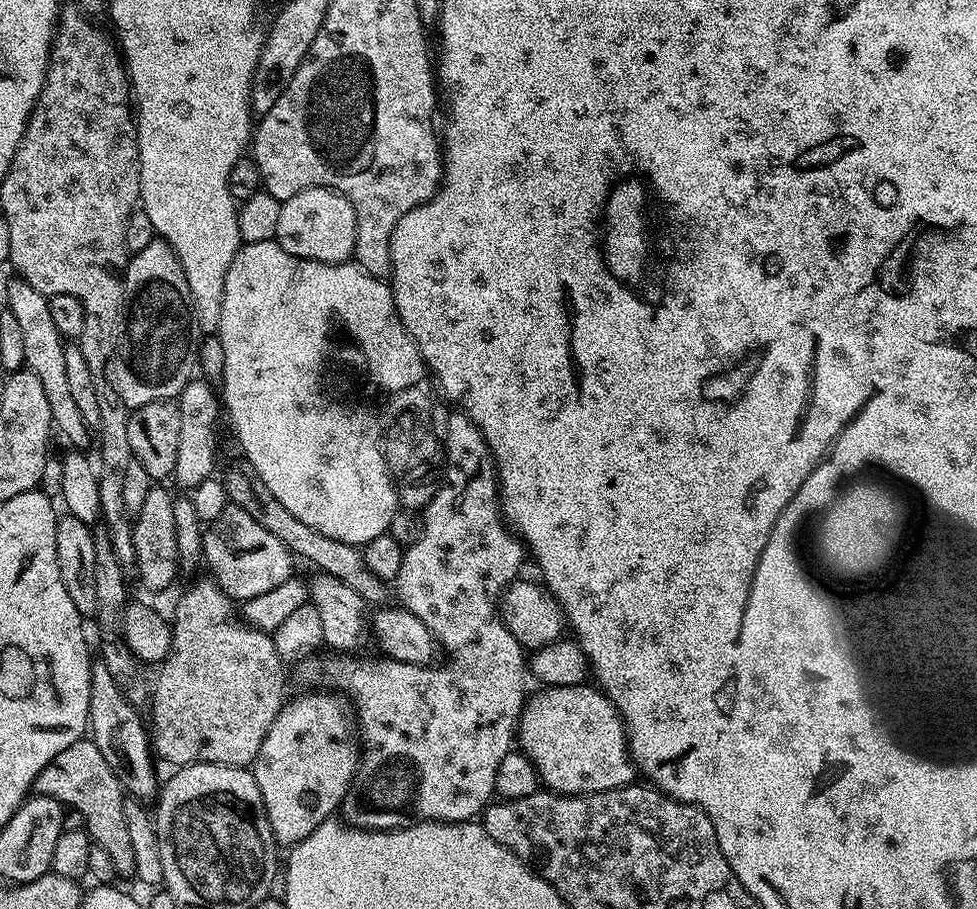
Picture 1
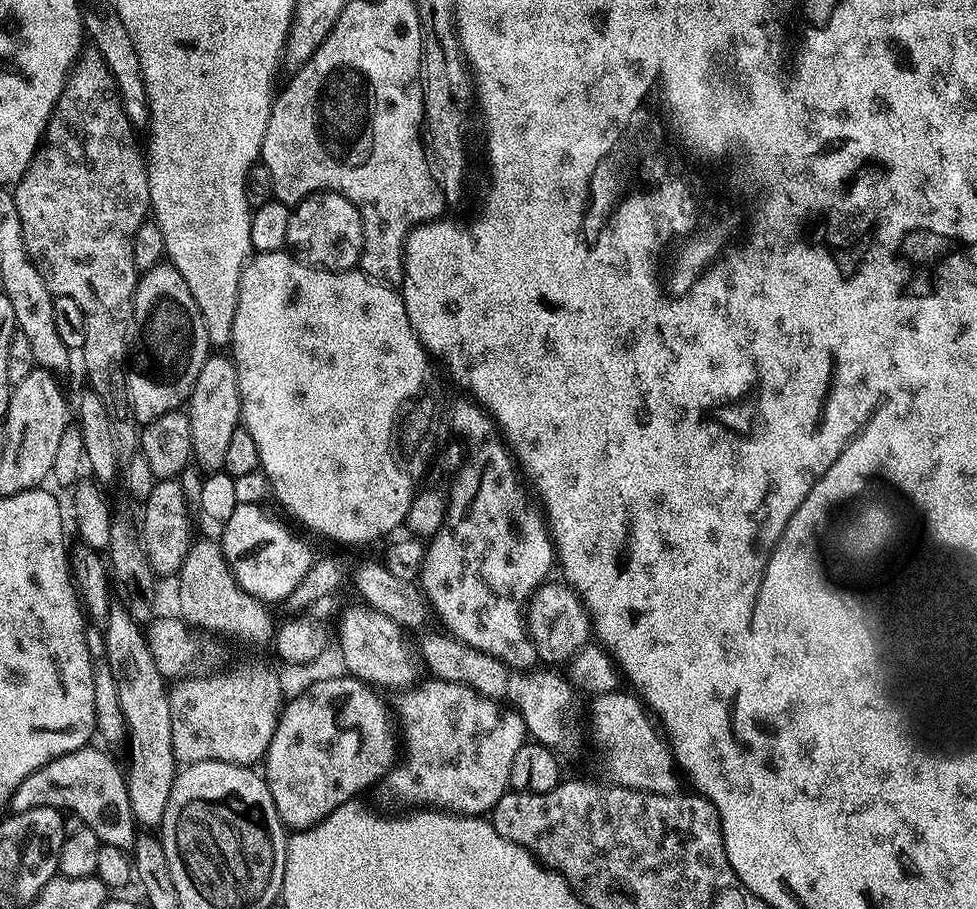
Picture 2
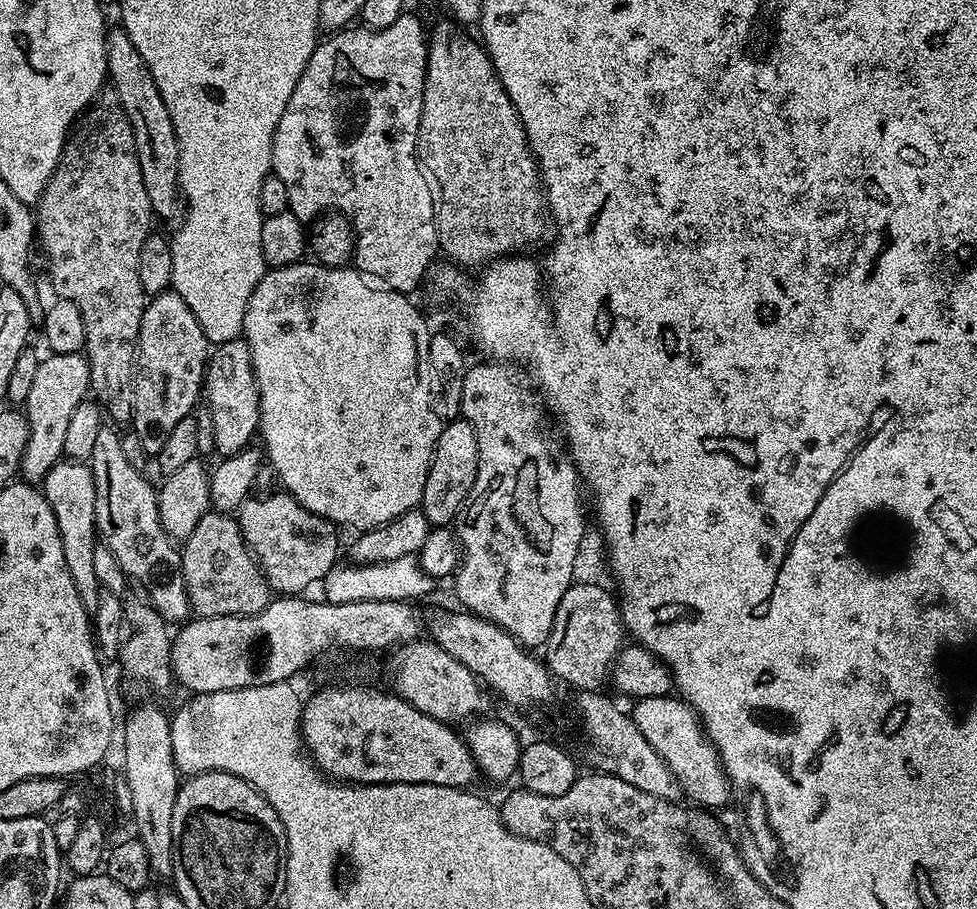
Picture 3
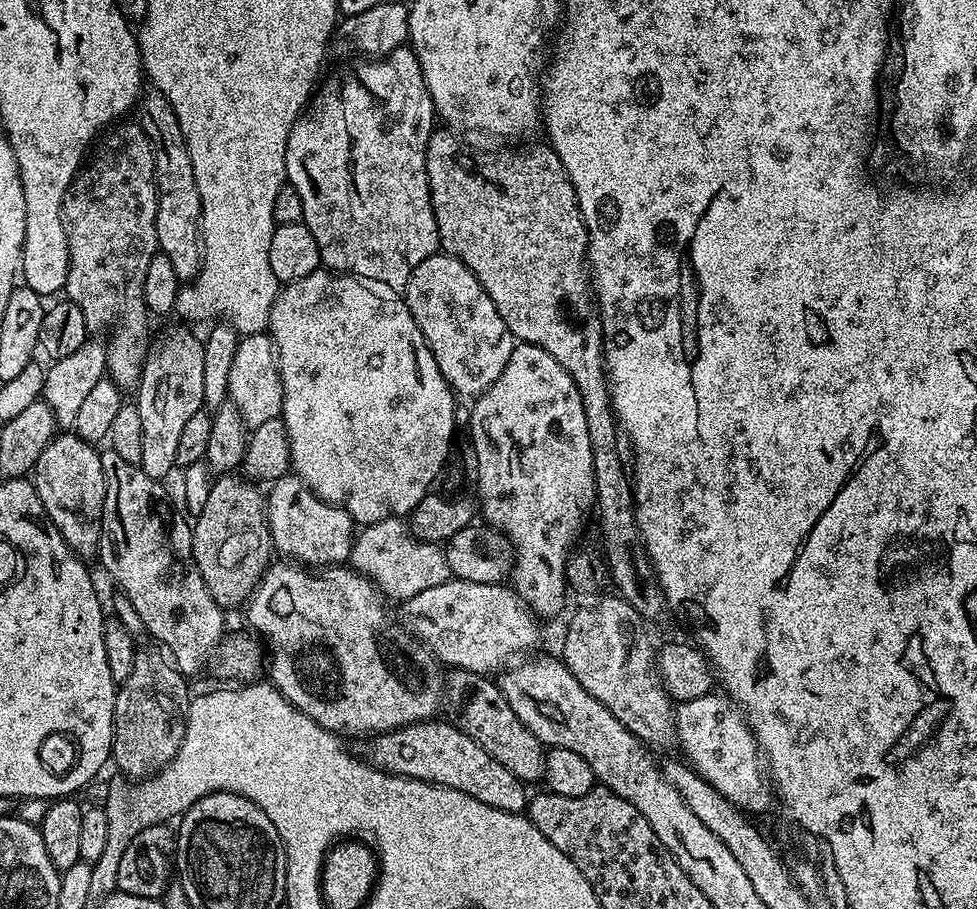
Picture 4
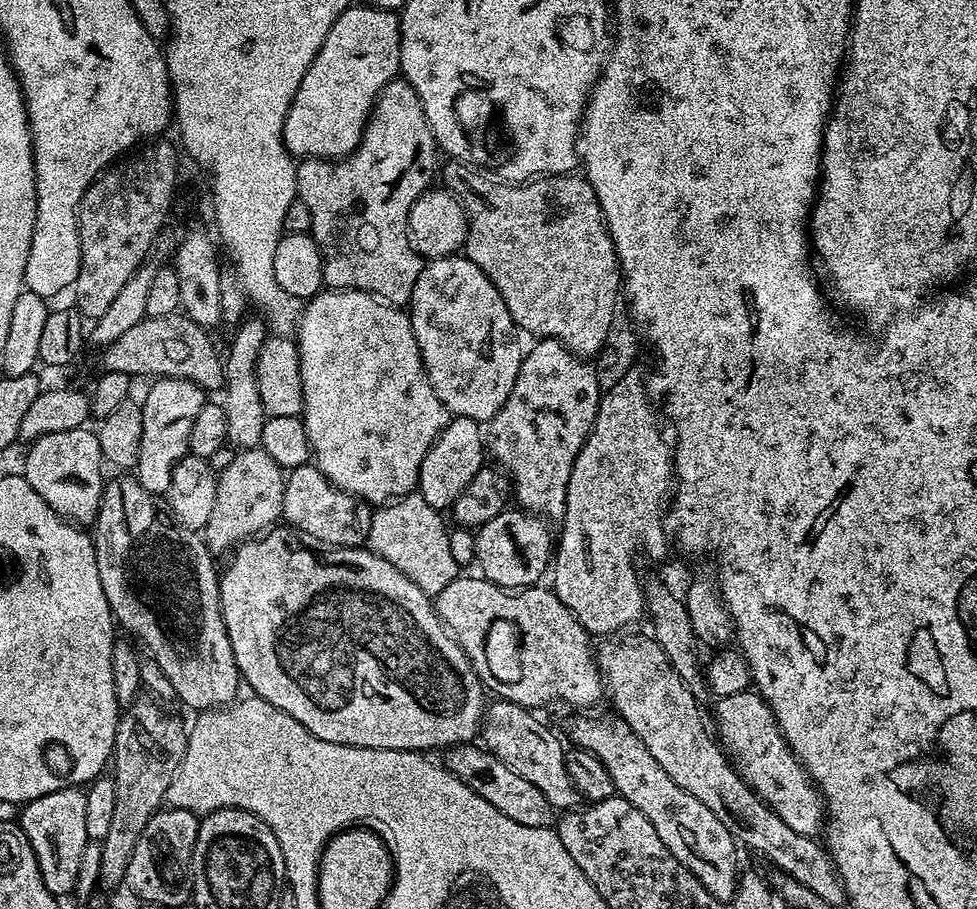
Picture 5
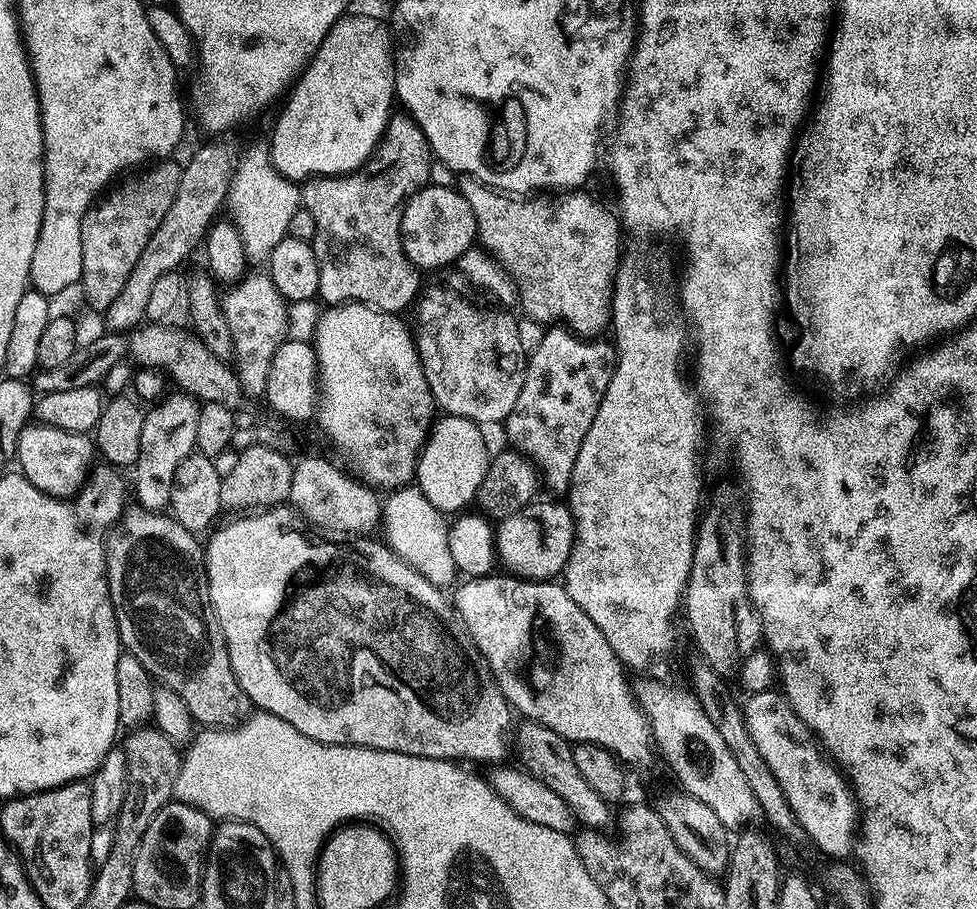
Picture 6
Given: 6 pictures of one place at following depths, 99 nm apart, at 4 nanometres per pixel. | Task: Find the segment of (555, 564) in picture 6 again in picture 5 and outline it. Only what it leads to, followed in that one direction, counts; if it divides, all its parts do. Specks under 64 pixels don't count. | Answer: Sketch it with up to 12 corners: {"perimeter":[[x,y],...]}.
{"perimeter":[[505,510],[475,533],[475,563],[500,588],[531,588],[554,559],[541,517]]}

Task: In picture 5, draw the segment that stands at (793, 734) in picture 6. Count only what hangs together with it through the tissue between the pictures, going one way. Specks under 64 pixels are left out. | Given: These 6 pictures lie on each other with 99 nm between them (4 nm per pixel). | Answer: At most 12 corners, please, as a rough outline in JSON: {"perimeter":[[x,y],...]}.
{"perimeter":[[755,690],[721,696],[715,731],[733,768],[815,837],[824,798]]}

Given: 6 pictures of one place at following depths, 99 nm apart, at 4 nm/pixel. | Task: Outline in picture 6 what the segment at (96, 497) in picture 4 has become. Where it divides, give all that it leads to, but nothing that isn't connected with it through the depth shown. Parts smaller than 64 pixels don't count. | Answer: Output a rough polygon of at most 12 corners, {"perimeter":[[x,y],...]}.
{"perimeter":[[29,422],[15,463],[60,499],[83,487],[95,455],[85,433]]}

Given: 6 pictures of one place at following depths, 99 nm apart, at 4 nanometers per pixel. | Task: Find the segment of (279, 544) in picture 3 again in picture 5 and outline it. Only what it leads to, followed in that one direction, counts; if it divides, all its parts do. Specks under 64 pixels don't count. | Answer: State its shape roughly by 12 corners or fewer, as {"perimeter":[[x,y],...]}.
{"perimeter":[[315,463],[287,473],[282,516],[309,541],[363,545],[373,505]]}

